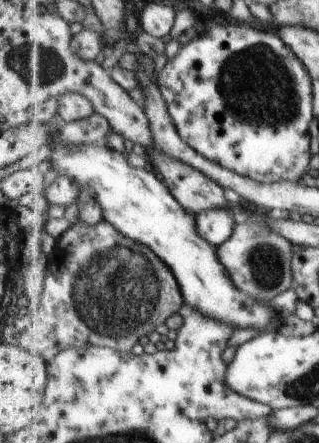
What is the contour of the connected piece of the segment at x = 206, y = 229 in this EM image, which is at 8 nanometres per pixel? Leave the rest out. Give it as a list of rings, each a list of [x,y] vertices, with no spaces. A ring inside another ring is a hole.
[[[212,209],[197,215],[198,231],[201,232],[202,239],[220,247],[232,237],[238,222],[235,216],[236,213],[232,213],[230,209]]]

